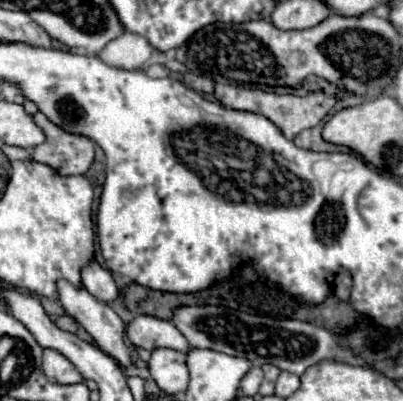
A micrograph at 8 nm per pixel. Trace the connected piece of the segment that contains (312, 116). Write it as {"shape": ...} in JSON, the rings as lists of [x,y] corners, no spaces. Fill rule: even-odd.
{"shape":[[[216,83],[214,87],[214,97],[230,107],[230,109],[242,109],[242,111],[252,111],[252,113],[260,113],[264,117],[268,117],[288,139],[294,139],[302,129],[308,129],[308,127],[314,127],[318,125],[318,121],[342,99],[342,97],[348,97],[348,95],[354,95],[342,87],[336,87],[334,93],[326,93],[326,91],[310,91],[306,93],[304,97],[298,97],[298,95],[276,95],[272,91],[262,91],[262,89],[248,89],[248,87],[236,87],[236,85],[222,85],[222,83]]]}

